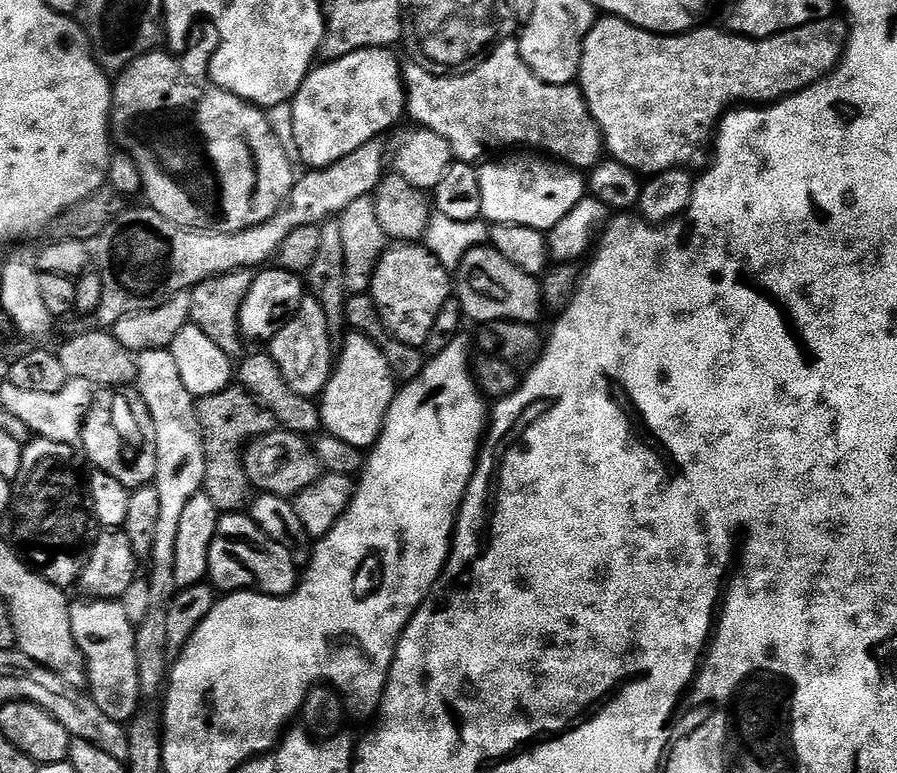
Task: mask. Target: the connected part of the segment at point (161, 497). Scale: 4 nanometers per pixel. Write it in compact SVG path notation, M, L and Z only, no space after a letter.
M151 348L145 352L139 353L136 356L136 383L135 387L138 389L140 396L146 402L146 406L150 410L150 418L154 422L154 434L156 435L156 453L158 454L158 470L156 471L156 478L154 481L154 487L158 490L158 522L156 523L156 529L154 530L154 548L150 557L150 563L152 563L152 569L146 573L146 579L150 590L150 608L146 610L146 616L142 618L140 625L137 625L135 634L135 665L138 666L139 676L139 690L141 697L148 699L156 695L159 690L165 687L168 673L168 661L169 657L168 643L166 642L166 614L167 608L171 604L171 600L175 598L177 594L177 586L174 582L174 546L178 542L178 518L182 518L182 510L186 510L186 502L190 502L190 498L194 498L200 493L204 486L204 475L206 474L206 458L204 457L204 436L200 432L200 423L196 417L196 400L186 390L186 386L182 386L182 377L178 375L178 366L174 363L171 351L167 348Z

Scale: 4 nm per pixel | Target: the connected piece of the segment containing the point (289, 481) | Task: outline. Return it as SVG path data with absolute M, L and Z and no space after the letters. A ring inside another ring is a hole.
M277 430L257 436L243 449L242 459L249 485L260 494L269 492L275 496L294 498L299 492L306 490L306 486L318 482L322 475L315 447L297 432Z

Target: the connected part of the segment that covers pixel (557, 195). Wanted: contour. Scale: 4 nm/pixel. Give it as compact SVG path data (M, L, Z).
M540 154L505 156L508 156L505 160L489 159L478 168L482 216L489 225L530 226L547 234L562 222L562 218L566 218L566 214L570 214L570 210L574 210L574 206L578 206L580 200L585 199L586 180L577 169Z

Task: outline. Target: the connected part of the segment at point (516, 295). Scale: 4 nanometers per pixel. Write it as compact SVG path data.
M491 246L472 248L462 258L454 271L454 296L460 311L480 324L489 324L495 320L517 320L523 324L539 321L542 313L540 298L540 280L518 270L514 262L509 262Z

